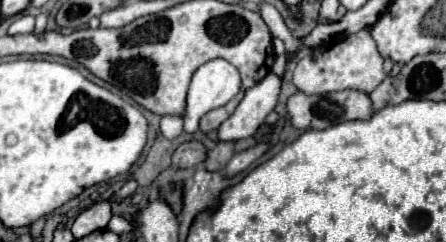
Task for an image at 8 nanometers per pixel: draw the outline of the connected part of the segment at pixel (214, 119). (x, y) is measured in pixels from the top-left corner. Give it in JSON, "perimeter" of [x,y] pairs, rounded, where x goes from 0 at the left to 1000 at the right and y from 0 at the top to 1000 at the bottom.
{"perimeter":[[[529,397],[529,405],[520,405],[507,438],[493,438],[493,446],[484,446],[484,455],[466,463],[466,471],[448,496],[448,537],[453,537],[453,545],[484,537],[484,529],[525,463],[525,446],[529,446],[529,430],[534,430],[538,413],[543,413],[543,397]]]}

